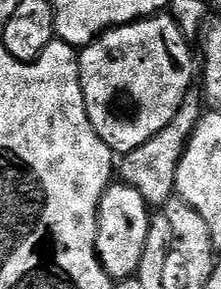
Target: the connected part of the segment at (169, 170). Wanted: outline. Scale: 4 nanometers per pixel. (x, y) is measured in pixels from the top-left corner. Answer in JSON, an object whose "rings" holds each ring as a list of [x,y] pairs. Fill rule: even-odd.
{"rings":[[[195,97],[185,99],[178,109],[178,113],[174,113],[174,121],[170,121],[170,125],[166,125],[166,129],[162,129],[162,133],[150,137],[150,141],[146,141],[146,145],[138,145],[138,149],[134,149],[119,160],[119,178],[126,185],[138,189],[138,193],[142,193],[144,202],[148,204],[149,208],[163,208],[164,204],[173,198],[176,170],[180,164],[180,158],[184,156],[188,138],[191,137],[202,114],[201,100],[196,99]]]}

